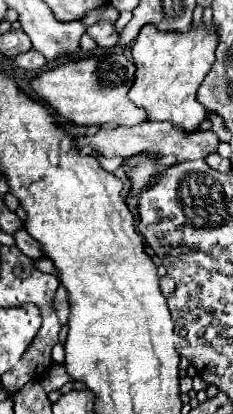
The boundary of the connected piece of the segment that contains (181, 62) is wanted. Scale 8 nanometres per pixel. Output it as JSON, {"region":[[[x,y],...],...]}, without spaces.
{"region":[[[214,21],[192,25],[186,33],[158,31],[152,25],[144,25],[136,37],[136,45],[132,45],[136,79],[128,97],[148,111],[150,121],[172,121],[186,131],[196,131],[206,119],[206,109],[198,103],[196,91],[214,63],[216,43]]]}

